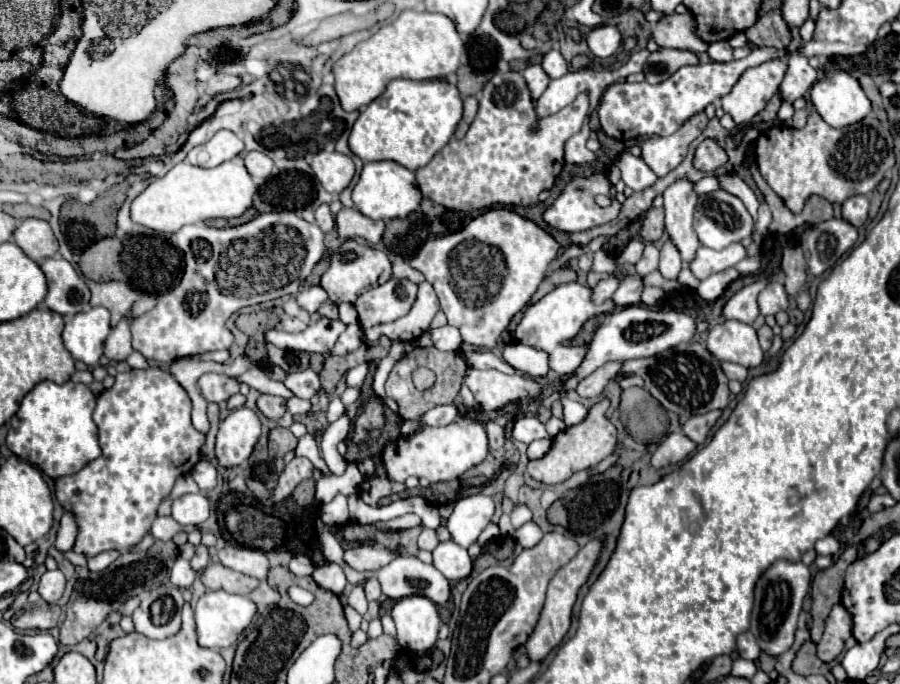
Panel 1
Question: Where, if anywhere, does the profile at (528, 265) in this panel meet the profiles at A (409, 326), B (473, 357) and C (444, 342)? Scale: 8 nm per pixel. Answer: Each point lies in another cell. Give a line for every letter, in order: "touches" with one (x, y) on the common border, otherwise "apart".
A: touches (434, 292)
B: touches (485, 350)
C: touches (458, 330)

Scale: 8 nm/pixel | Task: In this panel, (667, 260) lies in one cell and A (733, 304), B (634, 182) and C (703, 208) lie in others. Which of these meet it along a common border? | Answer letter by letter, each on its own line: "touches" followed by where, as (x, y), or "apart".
A: apart
B: apart
C: apart

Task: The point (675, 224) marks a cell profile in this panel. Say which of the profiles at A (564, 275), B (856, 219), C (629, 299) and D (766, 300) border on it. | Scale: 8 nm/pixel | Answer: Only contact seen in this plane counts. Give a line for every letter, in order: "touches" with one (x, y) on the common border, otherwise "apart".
A: apart
B: apart
C: apart
D: apart

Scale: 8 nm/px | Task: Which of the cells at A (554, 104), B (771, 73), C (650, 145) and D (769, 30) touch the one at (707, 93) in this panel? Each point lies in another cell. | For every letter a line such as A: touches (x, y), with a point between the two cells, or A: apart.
A: touches (606, 89)
B: touches (742, 73)
C: touches (676, 129)
D: touches (768, 46)

